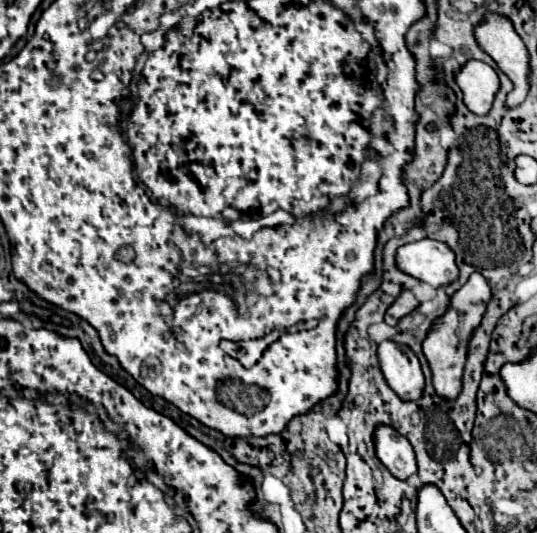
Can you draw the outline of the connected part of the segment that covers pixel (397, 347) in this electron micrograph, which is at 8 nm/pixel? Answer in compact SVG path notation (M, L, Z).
M382 342L378 346L382 374L388 386L406 402L418 400L424 394L424 374L416 354L398 342Z

